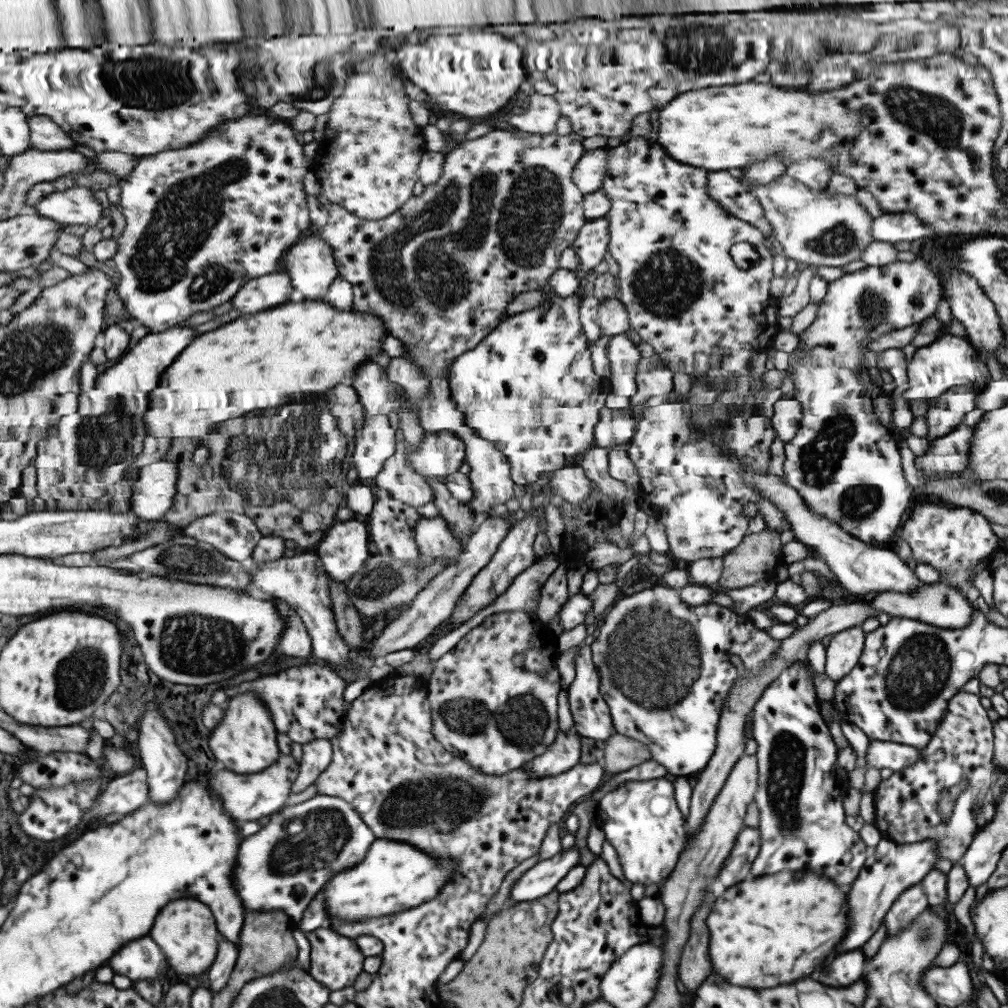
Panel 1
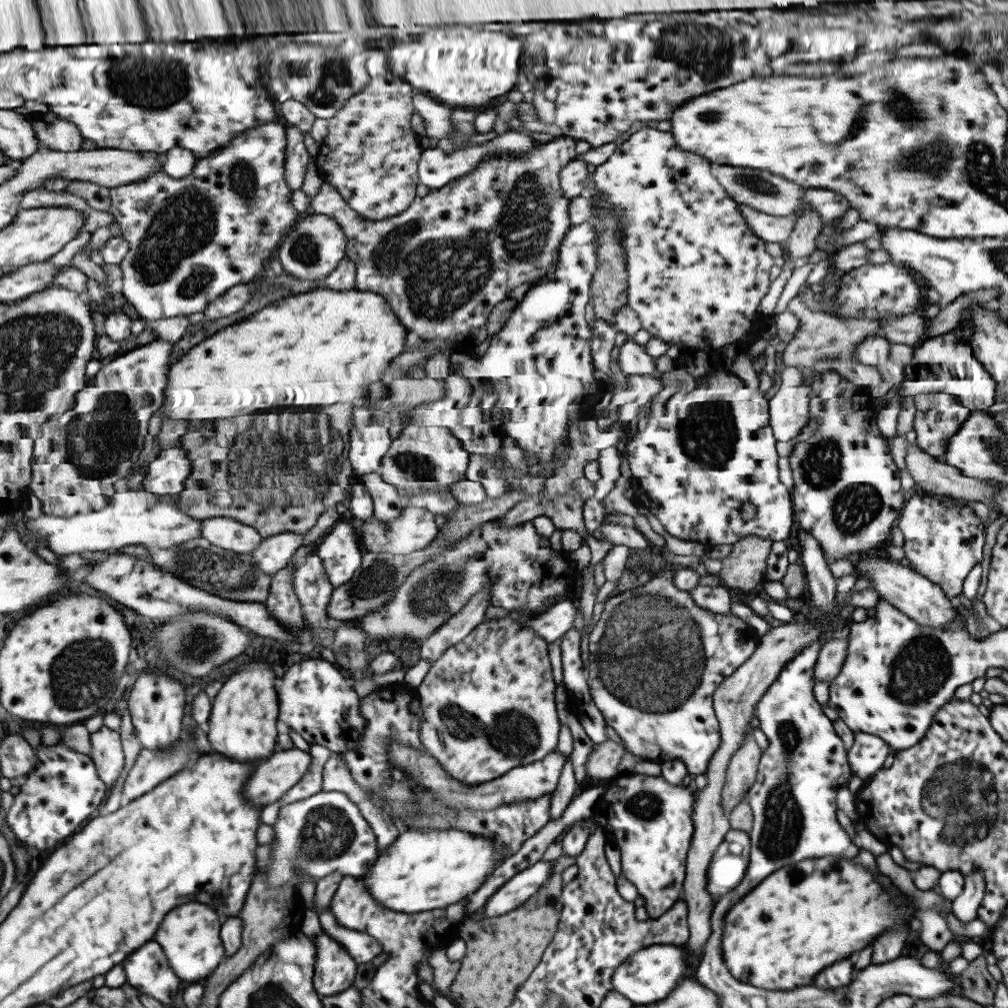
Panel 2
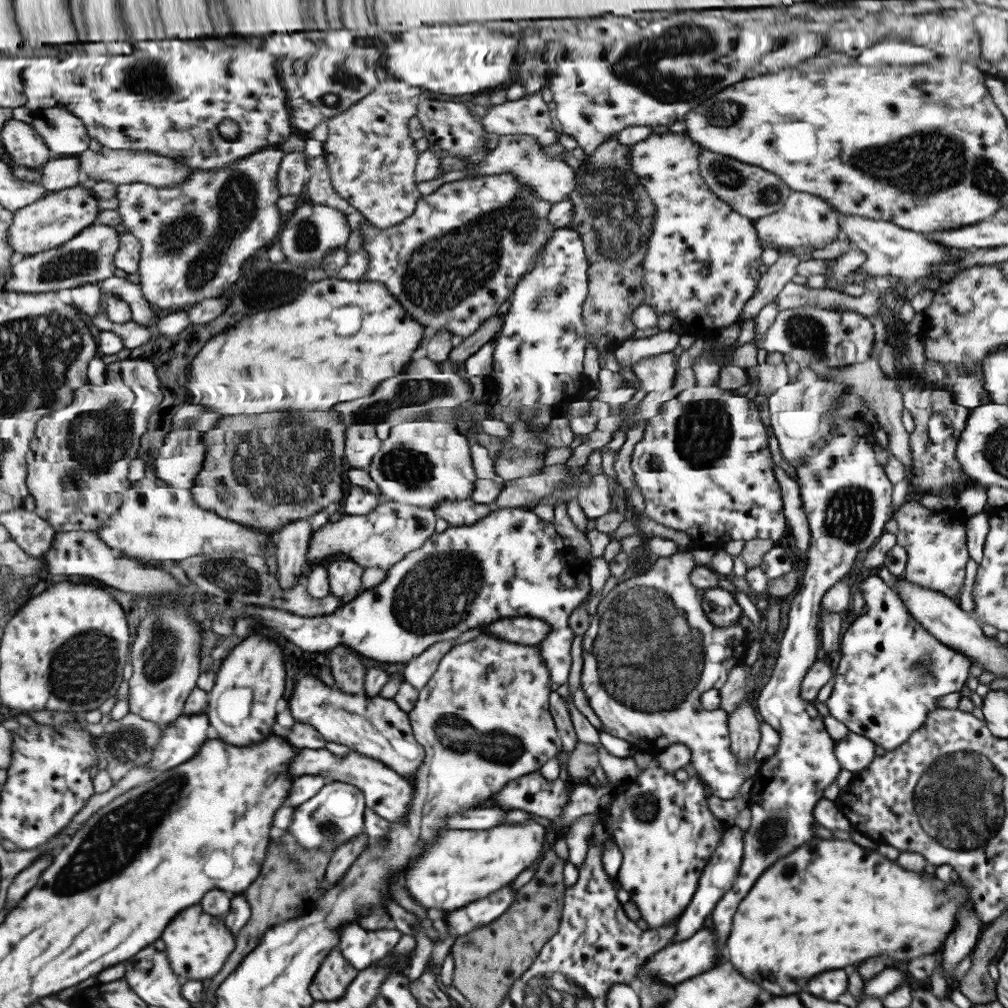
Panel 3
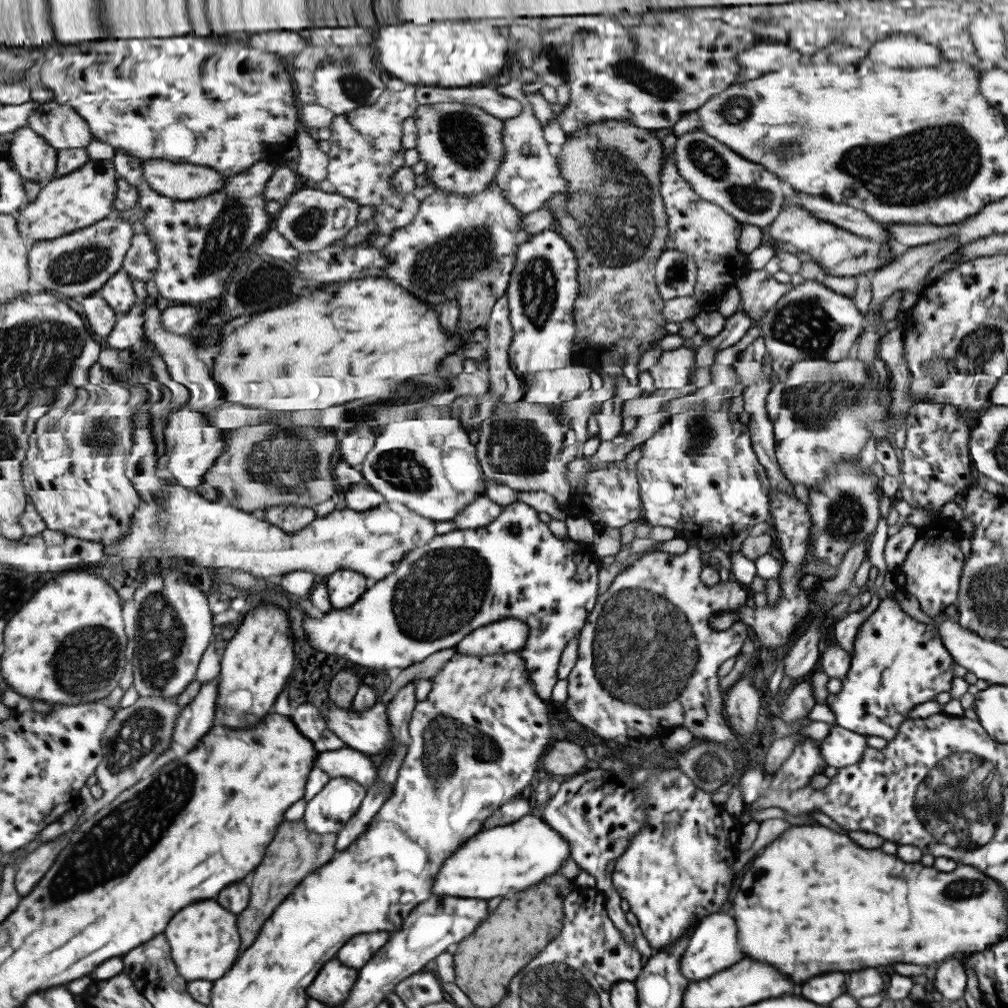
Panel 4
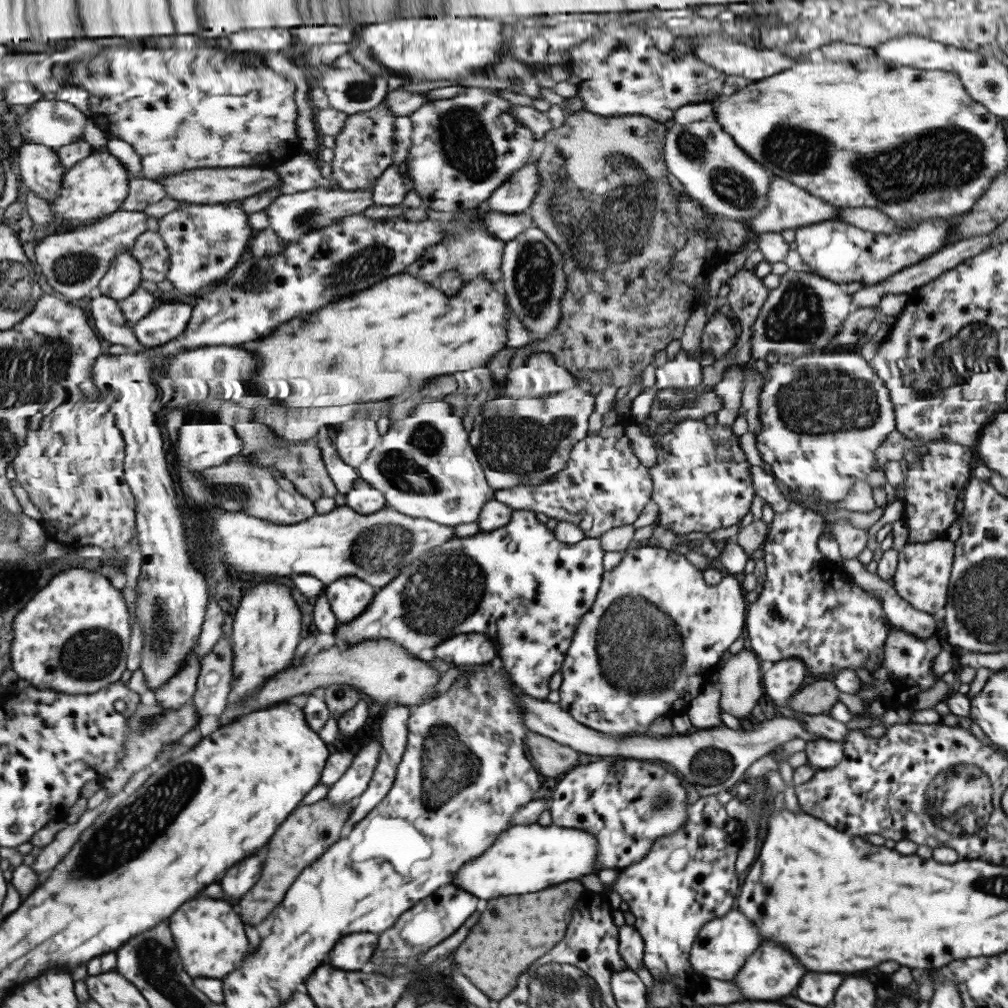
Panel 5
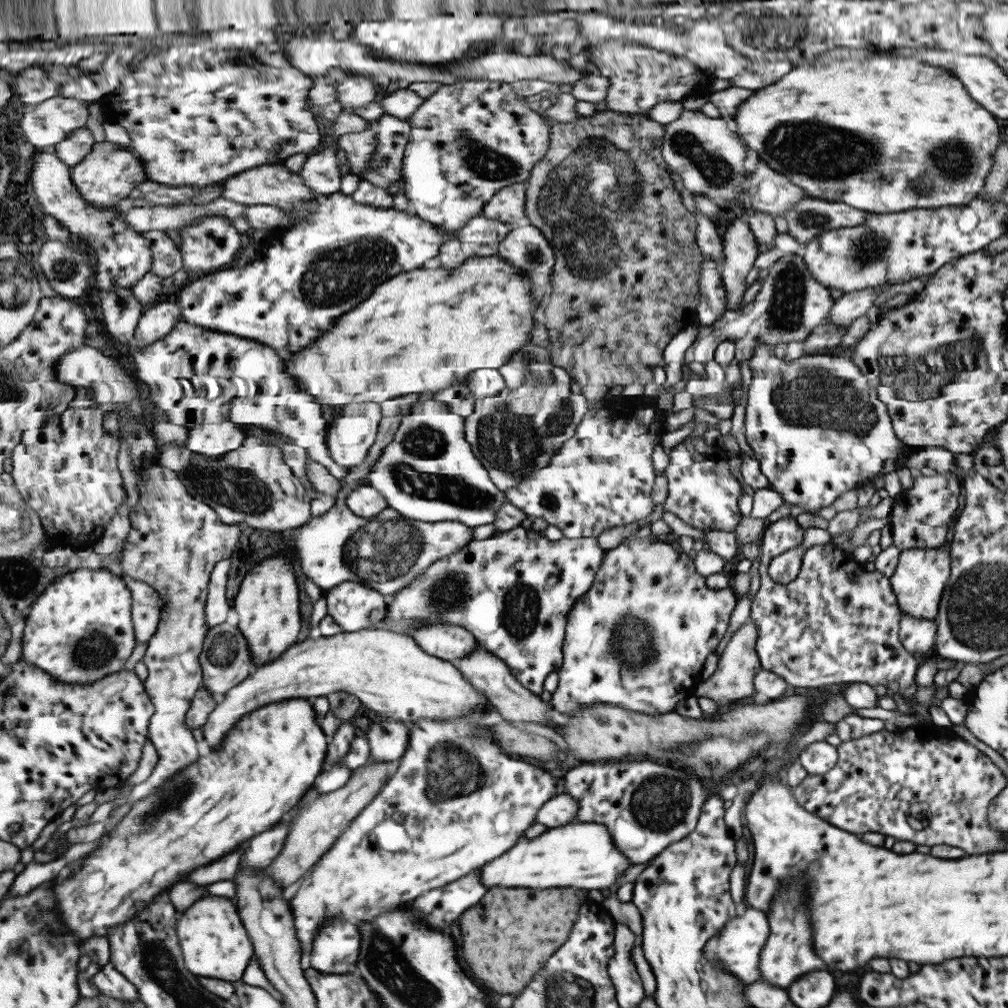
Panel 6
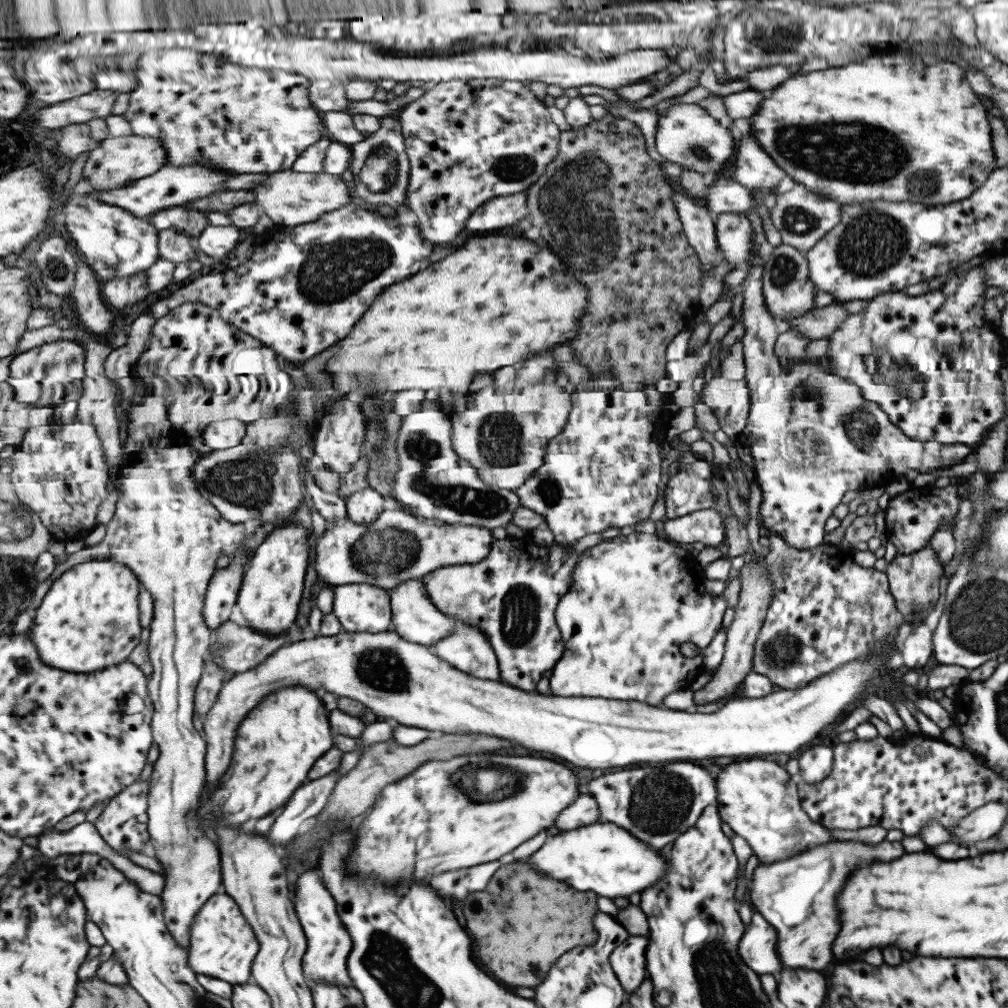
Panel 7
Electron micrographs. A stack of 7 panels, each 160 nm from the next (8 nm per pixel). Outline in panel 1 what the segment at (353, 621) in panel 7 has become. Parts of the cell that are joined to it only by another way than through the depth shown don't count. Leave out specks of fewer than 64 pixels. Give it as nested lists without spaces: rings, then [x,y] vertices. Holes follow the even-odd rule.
[[[354,517],[336,522],[311,550],[319,557],[329,579],[347,581],[372,553],[364,519]]]

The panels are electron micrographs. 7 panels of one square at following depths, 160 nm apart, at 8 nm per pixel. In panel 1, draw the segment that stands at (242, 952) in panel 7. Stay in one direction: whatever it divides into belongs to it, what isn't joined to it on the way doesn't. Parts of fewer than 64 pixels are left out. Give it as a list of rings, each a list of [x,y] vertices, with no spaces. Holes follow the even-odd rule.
[[[179,900],[163,908],[163,914],[159,914],[159,922],[155,922],[155,930],[151,932],[151,938],[163,948],[173,970],[194,975],[209,972],[210,966],[218,958],[221,934],[217,928],[217,920],[207,904],[197,900]]]

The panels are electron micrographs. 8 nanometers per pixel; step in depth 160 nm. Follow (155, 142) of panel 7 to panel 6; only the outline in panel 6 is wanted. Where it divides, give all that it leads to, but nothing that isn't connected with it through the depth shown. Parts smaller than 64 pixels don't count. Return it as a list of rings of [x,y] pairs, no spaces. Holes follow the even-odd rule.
[[[99,142],[94,146],[93,152],[90,152],[77,166],[73,167],[72,179],[77,185],[79,192],[86,198],[86,201],[103,208],[113,206],[117,200],[123,200],[135,194],[142,182],[148,180],[147,163],[138,157],[136,151],[122,149],[114,142]]]

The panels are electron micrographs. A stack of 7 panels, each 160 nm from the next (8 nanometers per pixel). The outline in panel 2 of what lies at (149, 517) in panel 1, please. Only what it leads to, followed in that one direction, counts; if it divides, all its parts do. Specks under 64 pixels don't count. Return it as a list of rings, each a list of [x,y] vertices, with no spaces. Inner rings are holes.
[[[185,447],[163,449],[149,465],[144,489],[158,495],[179,495],[185,490],[192,470],[192,460]]]

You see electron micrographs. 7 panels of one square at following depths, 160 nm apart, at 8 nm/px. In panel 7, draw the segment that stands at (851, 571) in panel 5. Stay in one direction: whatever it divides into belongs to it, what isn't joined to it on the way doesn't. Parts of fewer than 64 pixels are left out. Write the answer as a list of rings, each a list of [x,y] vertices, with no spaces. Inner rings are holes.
[[[923,622],[907,635],[898,651],[907,668],[921,671],[931,664],[931,635],[932,632]]]

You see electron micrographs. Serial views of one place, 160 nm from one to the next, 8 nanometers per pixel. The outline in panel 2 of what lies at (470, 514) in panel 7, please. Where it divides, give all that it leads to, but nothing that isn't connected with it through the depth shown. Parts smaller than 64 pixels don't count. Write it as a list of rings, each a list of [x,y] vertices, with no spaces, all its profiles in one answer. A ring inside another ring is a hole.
[[[412,423],[405,425],[399,436],[389,443],[389,448],[381,457],[383,482],[392,484],[399,497],[405,499],[409,494],[420,490],[449,491],[448,486],[465,480],[468,465],[468,452],[463,450],[460,440],[457,440],[448,428],[439,425],[421,426]]]

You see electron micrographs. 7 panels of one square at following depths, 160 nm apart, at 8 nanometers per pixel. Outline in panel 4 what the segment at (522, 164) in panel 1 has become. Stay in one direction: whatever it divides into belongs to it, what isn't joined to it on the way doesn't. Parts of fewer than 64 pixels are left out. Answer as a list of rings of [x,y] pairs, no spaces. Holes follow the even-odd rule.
[[[299,126],[297,140],[299,158],[294,169],[301,177],[303,184],[313,186],[326,178],[329,159],[325,151],[319,150],[318,140],[313,132]],[[494,182],[471,196],[448,194],[437,188],[419,203],[418,211],[409,224],[396,229],[382,241],[381,254],[389,260],[389,265],[381,269],[381,277],[407,288],[407,292],[435,308],[441,308],[447,300],[455,300],[459,308],[459,331],[473,332],[475,328],[485,326],[497,298],[505,296],[509,275],[515,268],[515,250],[530,236],[521,227],[522,216],[503,198],[501,189]]]

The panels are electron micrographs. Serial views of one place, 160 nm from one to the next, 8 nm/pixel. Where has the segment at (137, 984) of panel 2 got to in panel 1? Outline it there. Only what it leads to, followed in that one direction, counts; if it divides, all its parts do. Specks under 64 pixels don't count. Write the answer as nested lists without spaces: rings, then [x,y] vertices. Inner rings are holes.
[[[149,936],[141,938],[139,942],[131,942],[131,946],[125,946],[115,956],[111,966],[114,973],[129,976],[134,981],[146,978],[161,978],[161,981],[165,981],[165,974],[169,970],[163,950]]]

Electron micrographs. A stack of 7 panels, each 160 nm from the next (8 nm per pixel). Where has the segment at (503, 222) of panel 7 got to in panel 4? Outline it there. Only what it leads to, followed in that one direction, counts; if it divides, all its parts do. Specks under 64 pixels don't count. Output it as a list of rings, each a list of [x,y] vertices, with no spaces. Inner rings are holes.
[[[525,104],[515,118],[503,120],[504,157],[494,176],[494,183],[501,189],[503,198],[523,215],[540,209],[552,194],[566,189],[566,182],[558,175],[556,158],[549,155],[542,126],[531,110],[530,105]]]

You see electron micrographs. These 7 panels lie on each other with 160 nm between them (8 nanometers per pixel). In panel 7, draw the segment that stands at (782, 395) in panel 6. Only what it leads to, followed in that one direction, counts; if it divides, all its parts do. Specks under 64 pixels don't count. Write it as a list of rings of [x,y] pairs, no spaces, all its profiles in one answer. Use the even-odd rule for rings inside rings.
[[[755,248],[751,249],[751,258],[749,258],[747,274],[741,283],[741,296],[743,297],[743,306],[741,308],[741,322],[743,324],[743,336],[740,340],[742,342],[743,351],[743,366],[744,366],[744,379],[746,380],[747,388],[750,390],[750,407],[746,418],[745,426],[740,430],[738,440],[747,445],[748,453],[752,458],[752,470],[754,473],[754,481],[760,488],[761,492],[761,506],[759,506],[759,515],[761,515],[761,522],[765,528],[770,532],[776,532],[791,548],[795,550],[808,550],[819,546],[822,543],[822,538],[825,533],[823,532],[823,524],[827,517],[832,515],[832,510],[841,502],[843,494],[847,490],[863,490],[869,488],[885,487],[889,482],[898,480],[903,477],[907,470],[917,470],[917,472],[930,472],[933,469],[941,467],[950,467],[951,465],[959,464],[964,461],[964,458],[972,452],[969,446],[964,444],[955,443],[953,445],[942,445],[937,441],[927,441],[922,443],[916,440],[907,438],[905,434],[901,434],[901,430],[896,426],[891,426],[891,422],[887,422],[888,416],[873,402],[867,402],[859,396],[859,389],[851,384],[848,380],[835,376],[829,373],[826,362],[816,360],[815,358],[805,358],[804,361],[799,362],[799,365],[793,366],[792,370],[788,370],[785,365],[785,360],[778,360],[773,354],[772,348],[776,339],[777,330],[773,324],[773,318],[763,306],[762,296],[762,266],[761,258],[755,253]]]

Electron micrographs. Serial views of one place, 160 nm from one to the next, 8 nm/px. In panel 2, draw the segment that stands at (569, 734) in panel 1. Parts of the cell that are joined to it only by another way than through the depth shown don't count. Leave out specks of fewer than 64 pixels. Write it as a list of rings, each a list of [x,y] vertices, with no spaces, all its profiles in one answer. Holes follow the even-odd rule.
[[[391,742],[387,746],[386,756],[390,758],[390,762],[396,764],[397,769],[401,769],[403,773],[407,773],[411,777],[411,781],[415,781],[417,785],[430,790],[442,802],[450,804],[452,808],[468,808],[471,811],[475,810],[493,810],[503,804],[520,802],[520,800],[532,800],[542,794],[552,792],[559,782],[561,768],[567,755],[561,755],[557,750],[547,754],[541,760],[525,764],[513,768],[505,775],[497,779],[485,782],[479,785],[465,785],[455,781],[441,769],[439,763],[431,758],[426,752],[413,750],[401,742]]]

